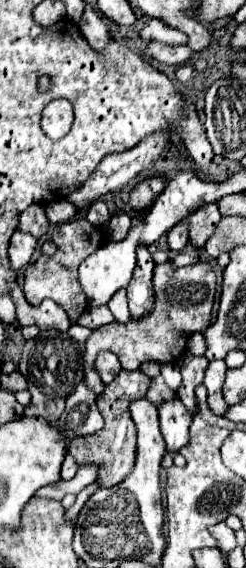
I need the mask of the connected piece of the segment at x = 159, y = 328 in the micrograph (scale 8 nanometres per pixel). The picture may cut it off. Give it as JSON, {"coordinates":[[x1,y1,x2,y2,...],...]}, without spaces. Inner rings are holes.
{"coordinates":[[170,262,156,264,154,268,154,310,138,320,130,320,126,324,110,322,106,326,100,326,92,330,90,338,86,340,84,358,84,382,96,394,104,391,105,385,98,374,92,370,92,362,96,360,96,354,102,350,116,352,122,368,134,368,138,370,142,362,154,360,158,364,174,362,174,346,176,346,176,360,182,356,188,336,194,332,204,330,204,326,210,324,212,318,212,304,216,294,216,274,208,262,198,262,194,266,174,268]]}

